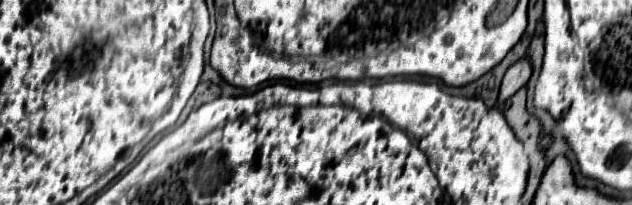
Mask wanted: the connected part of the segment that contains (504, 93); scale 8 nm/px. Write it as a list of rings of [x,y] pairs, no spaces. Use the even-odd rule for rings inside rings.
[[[527,57],[519,59],[515,65],[511,65],[503,77],[503,85],[501,85],[501,93],[499,93],[499,103],[505,103],[513,93],[517,93],[531,77],[531,61]]]

